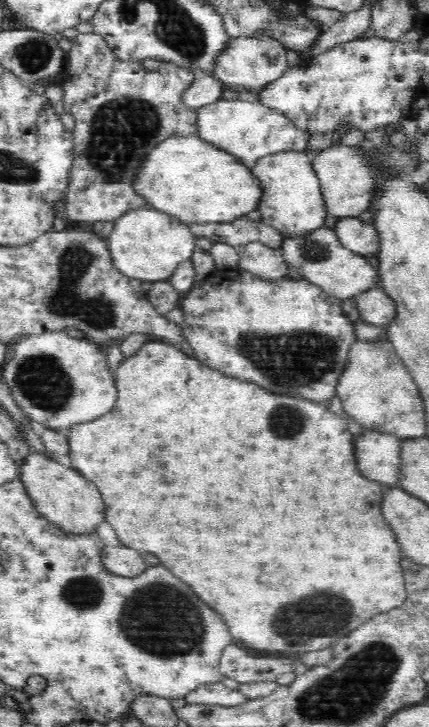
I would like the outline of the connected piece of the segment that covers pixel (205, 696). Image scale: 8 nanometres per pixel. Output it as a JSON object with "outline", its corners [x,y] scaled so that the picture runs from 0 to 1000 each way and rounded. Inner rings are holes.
{"outline":[[[520,939],[471,942],[452,953],[431,959],[438,968],[503,968],[524,974],[557,971],[580,961],[555,949],[536,949]]]}

